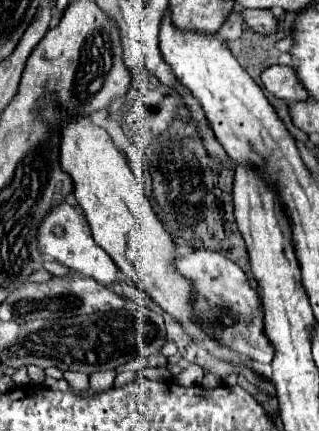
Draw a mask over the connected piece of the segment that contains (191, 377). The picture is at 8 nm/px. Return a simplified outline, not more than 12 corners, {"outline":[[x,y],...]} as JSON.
{"outline":[[185,364],[177,382],[183,386],[201,384],[205,370],[199,364]]}

